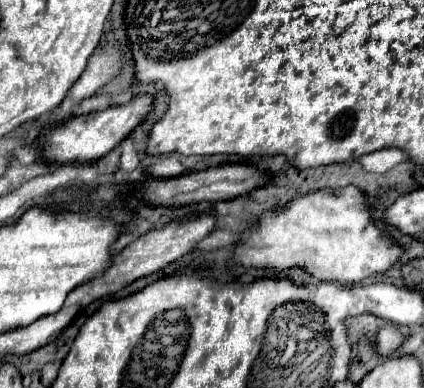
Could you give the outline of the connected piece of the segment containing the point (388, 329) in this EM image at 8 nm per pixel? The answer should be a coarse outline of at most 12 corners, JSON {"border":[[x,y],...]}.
{"border":[[386,322],[374,342],[380,356],[390,356],[404,344],[398,324]]}

